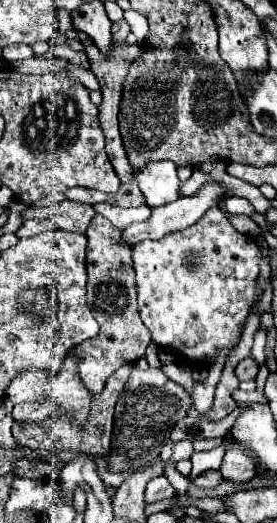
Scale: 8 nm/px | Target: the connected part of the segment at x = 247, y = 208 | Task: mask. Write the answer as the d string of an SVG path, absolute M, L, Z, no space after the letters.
M232 196L232 198L226 198L224 204L226 204L226 212L229 212L230 214L246 215L251 217L255 213L252 204L248 204L244 198L240 200L240 198Z

